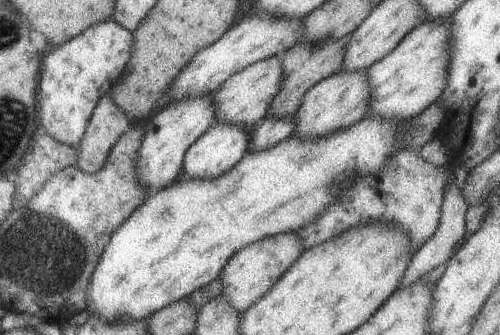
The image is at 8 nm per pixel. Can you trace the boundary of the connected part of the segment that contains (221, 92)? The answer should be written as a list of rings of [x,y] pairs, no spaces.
[[[281,55],[257,61],[230,76],[220,89],[213,92],[217,121],[244,126],[263,120],[273,99],[282,89],[283,77]]]

